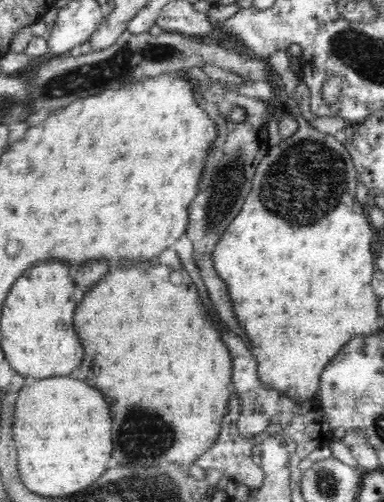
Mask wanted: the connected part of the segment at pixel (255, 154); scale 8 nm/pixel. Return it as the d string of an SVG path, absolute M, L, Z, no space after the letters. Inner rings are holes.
M210 79L210 82L199 82L198 90L200 90L201 98L198 103L204 107L204 110L208 110L210 118L215 124L218 124L220 138L218 138L218 146L214 146L214 154L210 154L210 166L206 166L206 174L202 178L202 190L198 192L194 202L190 204L190 212L188 212L190 213L190 222L188 222L186 234L193 244L194 262L199 268L209 298L218 310L218 316L226 322L226 326L232 330L232 333L240 336L246 342L248 350L252 350L254 344L248 338L244 326L240 324L240 320L234 312L234 302L230 298L228 283L216 272L213 254L226 227L242 210L242 204L244 204L244 200L250 192L252 180L254 180L254 170L270 148L267 129L270 111L268 110L268 102L262 99L240 96L235 92L224 90L221 87L222 81ZM242 107L245 108L246 120L231 125L230 117L226 117L224 112L230 112L232 108Z

